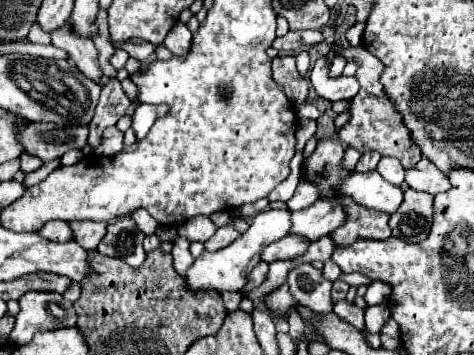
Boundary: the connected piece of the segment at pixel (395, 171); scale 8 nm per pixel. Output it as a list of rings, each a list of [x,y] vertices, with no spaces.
[[[382,157],[380,163],[378,163],[378,169],[376,169],[386,181],[390,181],[392,185],[402,185],[404,183],[404,167],[400,165],[398,159],[394,157]]]

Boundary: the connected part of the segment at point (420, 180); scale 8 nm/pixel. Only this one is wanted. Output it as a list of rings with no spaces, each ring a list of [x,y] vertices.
[[[422,157],[418,161],[418,165],[414,165],[412,169],[406,169],[406,183],[414,191],[426,191],[426,193],[432,193],[432,195],[448,189],[446,175],[442,171],[438,171],[434,167],[434,163],[428,161],[426,157]]]

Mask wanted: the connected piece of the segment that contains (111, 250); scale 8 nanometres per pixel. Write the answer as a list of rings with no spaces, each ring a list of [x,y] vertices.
[[[120,217],[112,223],[108,223],[108,233],[98,245],[98,251],[108,257],[120,257],[128,265],[136,267],[142,265],[146,253],[142,249],[144,233],[136,227],[136,223],[130,217]]]

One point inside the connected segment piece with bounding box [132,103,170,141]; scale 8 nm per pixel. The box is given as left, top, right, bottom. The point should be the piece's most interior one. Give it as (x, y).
(144, 117)

